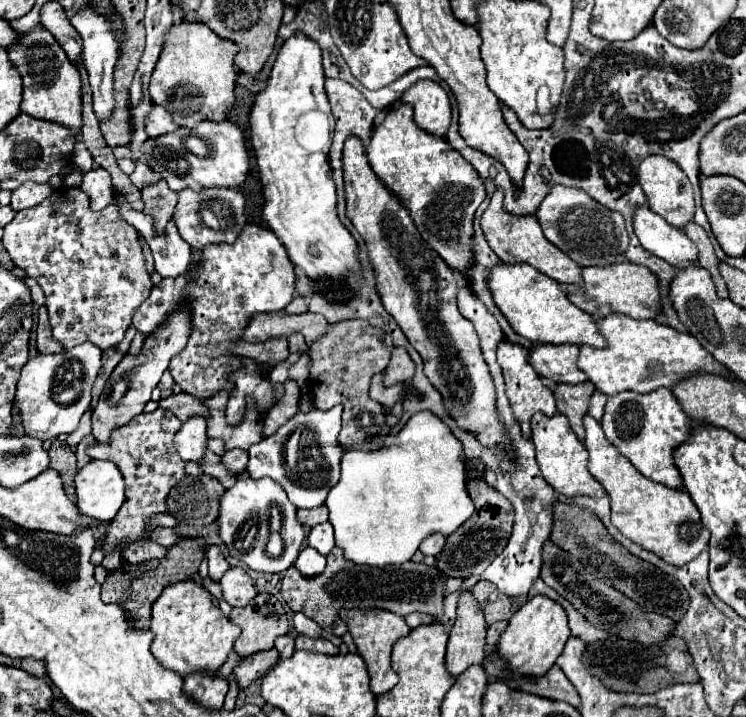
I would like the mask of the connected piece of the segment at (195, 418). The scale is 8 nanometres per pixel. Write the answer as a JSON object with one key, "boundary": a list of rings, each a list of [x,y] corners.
{"boundary":[[[191,415],[187,421],[181,423],[181,429],[173,437],[173,445],[183,461],[197,461],[205,453],[205,419],[201,415]]]}

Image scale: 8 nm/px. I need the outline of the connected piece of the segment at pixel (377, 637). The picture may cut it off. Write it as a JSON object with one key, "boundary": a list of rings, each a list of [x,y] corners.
{"boundary":[[[341,609],[341,619],[347,623],[349,633],[353,635],[353,641],[357,645],[359,655],[367,663],[367,671],[371,677],[371,691],[375,695],[387,693],[391,687],[399,683],[399,675],[391,667],[391,647],[399,637],[409,635],[409,625],[403,617],[393,615],[385,609]]]}

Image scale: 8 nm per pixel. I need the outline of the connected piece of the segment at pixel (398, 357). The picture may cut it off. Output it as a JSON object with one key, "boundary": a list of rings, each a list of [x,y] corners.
{"boundary":[[[393,347],[391,361],[383,371],[383,383],[387,387],[395,383],[405,383],[405,381],[411,381],[413,375],[415,375],[415,363],[411,361],[405,347]]]}

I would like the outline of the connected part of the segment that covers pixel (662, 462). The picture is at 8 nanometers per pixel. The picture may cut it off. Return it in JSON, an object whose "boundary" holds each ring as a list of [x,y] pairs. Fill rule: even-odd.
{"boundary":[[[659,387],[651,393],[635,393],[623,391],[615,397],[607,399],[605,413],[601,419],[605,437],[641,471],[645,477],[663,483],[667,487],[681,487],[681,475],[673,463],[671,451],[683,443],[691,431],[691,423],[687,421],[685,411],[673,397],[673,393],[665,387]]]}

